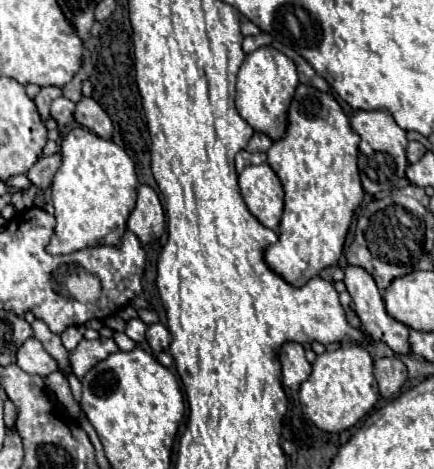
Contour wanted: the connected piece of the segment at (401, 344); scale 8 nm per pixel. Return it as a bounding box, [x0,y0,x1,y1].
[345,266,411,354]

